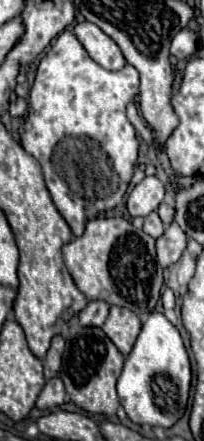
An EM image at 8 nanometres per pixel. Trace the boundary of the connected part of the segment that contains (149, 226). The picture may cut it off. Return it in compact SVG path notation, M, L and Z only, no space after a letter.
M151 212L149 216L145 216L143 232L147 232L153 238L159 238L163 234L163 230L165 230L165 226L163 226L163 222L161 222L161 218L159 218L157 212Z

